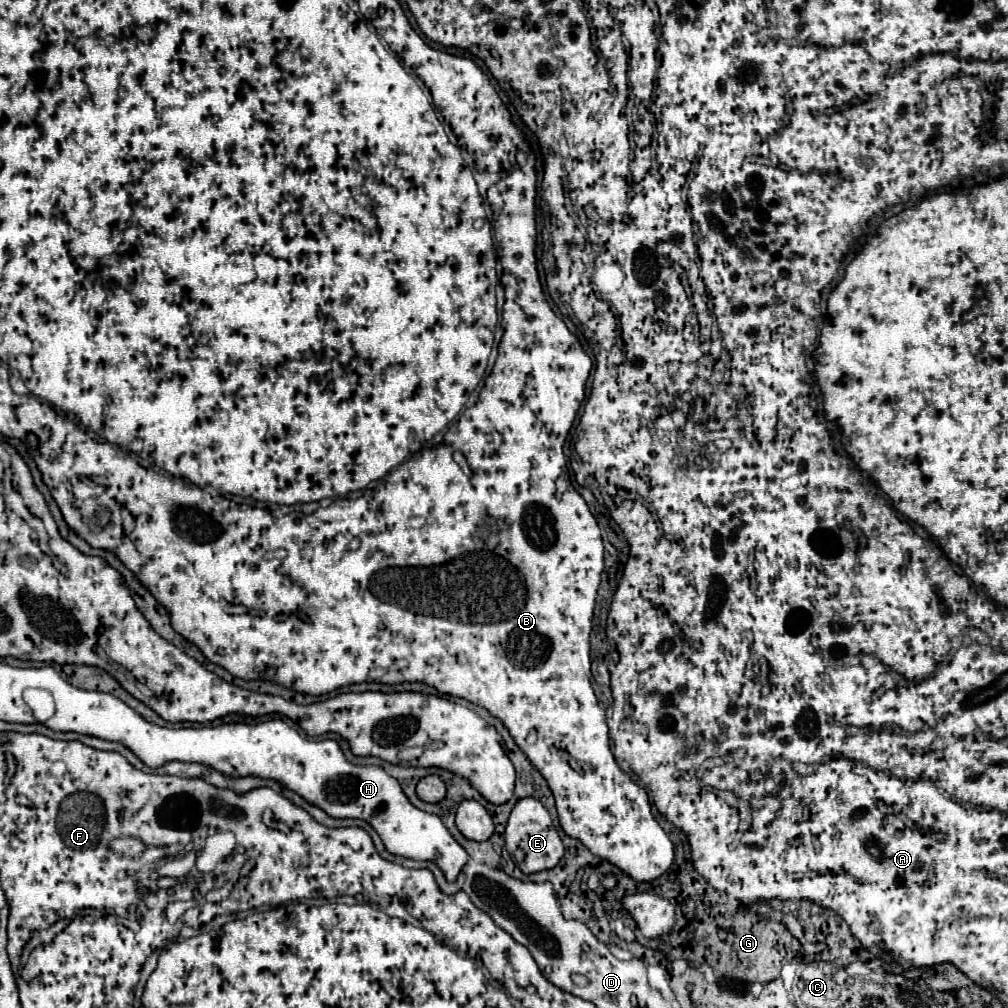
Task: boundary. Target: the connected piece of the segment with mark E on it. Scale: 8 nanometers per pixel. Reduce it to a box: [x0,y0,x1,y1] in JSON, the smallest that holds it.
[505,798,565,874]

